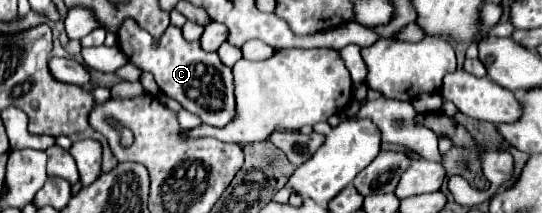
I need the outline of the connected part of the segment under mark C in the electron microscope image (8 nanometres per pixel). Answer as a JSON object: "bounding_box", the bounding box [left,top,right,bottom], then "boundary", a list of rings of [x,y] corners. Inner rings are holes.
{"bounding_box":[118,20,234,126],"boundary":[[[128,20],[118,30],[118,48],[128,56],[132,64],[150,72],[168,98],[178,100],[184,110],[196,114],[204,124],[226,126],[234,118],[232,70],[222,64],[216,52],[204,52],[200,42],[186,42],[180,28],[168,26],[162,38],[154,42],[146,30]]]}

